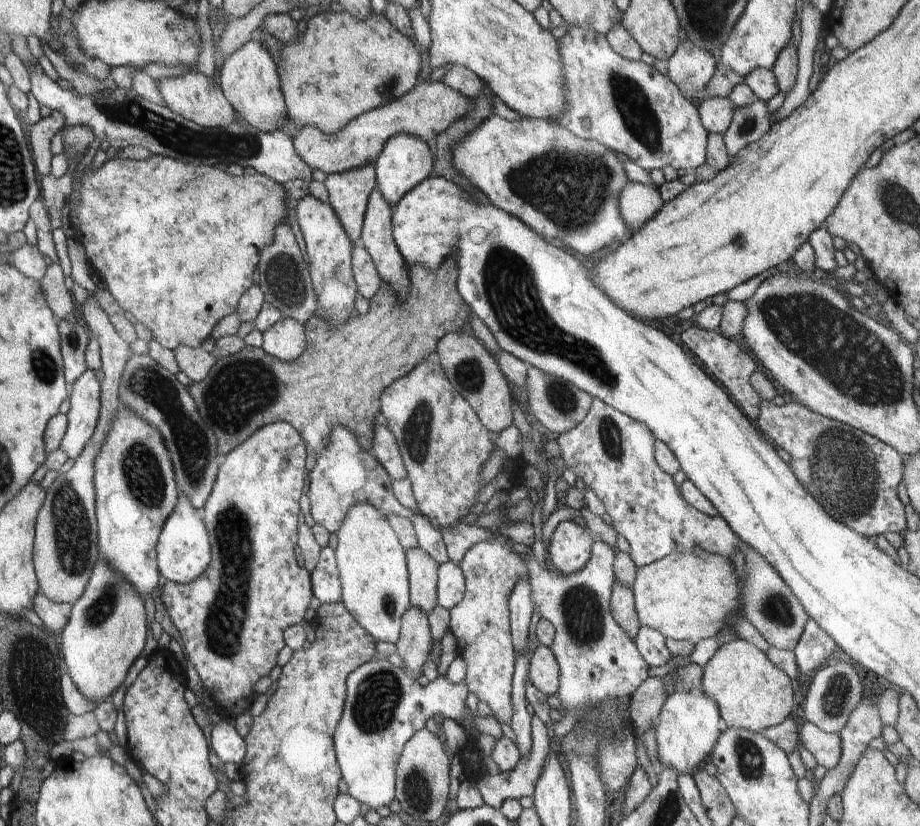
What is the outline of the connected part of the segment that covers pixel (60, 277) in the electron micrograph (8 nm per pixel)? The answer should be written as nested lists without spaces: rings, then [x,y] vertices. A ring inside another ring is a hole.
[[[57,263],[47,266],[45,275],[41,278],[40,284],[43,295],[48,306],[55,316],[63,321],[70,320],[73,317],[74,310],[73,294],[66,289],[64,284],[64,272]]]

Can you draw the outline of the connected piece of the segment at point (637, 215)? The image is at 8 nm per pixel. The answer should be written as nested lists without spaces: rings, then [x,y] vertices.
[[[628,181],[618,193],[618,208],[629,236],[639,231],[665,203],[652,185]]]

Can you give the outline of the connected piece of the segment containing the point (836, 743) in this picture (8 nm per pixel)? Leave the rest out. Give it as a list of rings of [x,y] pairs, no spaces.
[[[806,723],[800,733],[803,746],[817,760],[820,766],[829,771],[838,766],[842,752],[842,743],[839,734],[827,733],[812,723]]]

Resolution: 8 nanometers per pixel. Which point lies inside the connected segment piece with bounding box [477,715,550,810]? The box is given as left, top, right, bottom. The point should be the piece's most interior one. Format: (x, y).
(495, 788)

